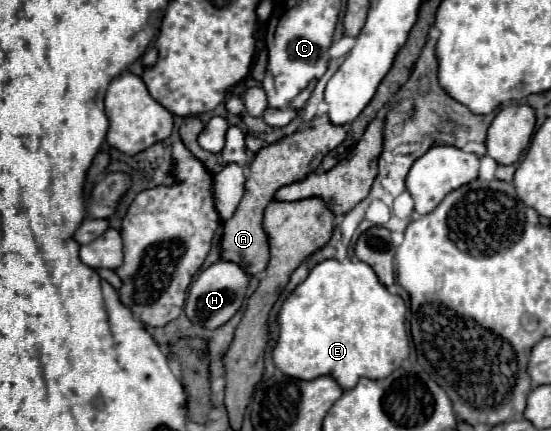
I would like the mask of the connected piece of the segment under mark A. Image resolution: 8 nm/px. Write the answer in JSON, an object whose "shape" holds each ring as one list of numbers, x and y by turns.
{"shape":[[327,115,313,117,303,129,295,131,293,135,287,135,267,147,263,147,249,169,249,177,245,181,245,195,231,219,223,223,223,241,221,241,221,259,229,259,245,267,251,275,259,275,265,271,269,263,269,237,263,229,263,213,269,201,275,197,277,189,285,183,293,183,297,179,303,179,309,175,309,171,315,171,321,163,321,159,335,149,343,139,347,137,345,125,333,125]]}

